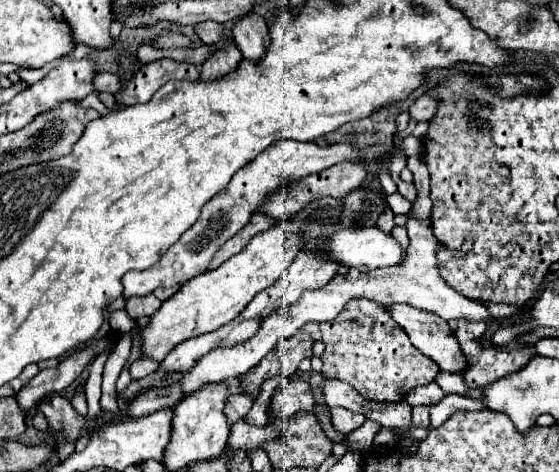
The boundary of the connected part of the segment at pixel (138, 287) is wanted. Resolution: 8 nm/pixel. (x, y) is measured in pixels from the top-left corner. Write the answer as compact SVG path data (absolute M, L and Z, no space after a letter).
M406 136L400 144L370 144L366 148L354 148L346 142L340 144L330 144L330 146L318 146L314 142L274 142L272 146L268 146L268 150L264 150L264 154L260 154L260 158L248 162L248 166L242 166L232 182L228 182L228 186L224 190L220 190L220 194L216 194L216 198L210 198L204 204L204 210L200 212L200 218L196 220L196 224L182 234L182 238L170 246L170 250L160 258L158 264L154 264L148 270L132 270L128 274L124 274L122 284L124 284L124 298L130 296L146 296L150 292L154 292L158 286L170 288L176 284L184 284L190 278L198 276L200 272L206 270L208 262L212 260L212 256L216 254L216 250L228 240L232 238L238 230L242 230L250 216L256 212L256 208L266 200L268 194L272 194L272 190L276 192L280 186L288 184L288 182L296 182L300 178L306 178L314 172L326 170L338 162L344 160L354 160L354 162L362 162L368 174L380 174L380 172L388 172L394 154L402 150L402 154L406 158L416 156L420 152L420 142L414 136Z

